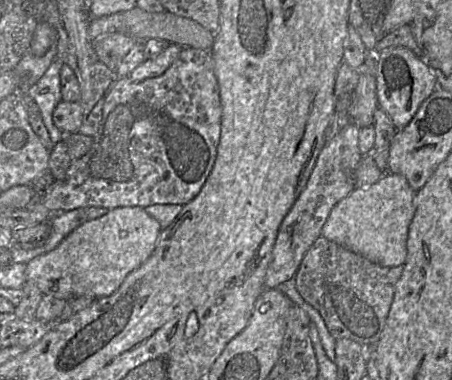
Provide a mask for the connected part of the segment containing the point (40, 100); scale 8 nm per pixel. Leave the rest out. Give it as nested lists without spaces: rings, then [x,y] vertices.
[[[56,59],[44,75],[27,89],[27,95],[38,105],[50,140],[55,144],[65,138],[65,135],[55,126],[52,118],[54,109],[62,101],[60,84],[62,66],[62,61]]]

